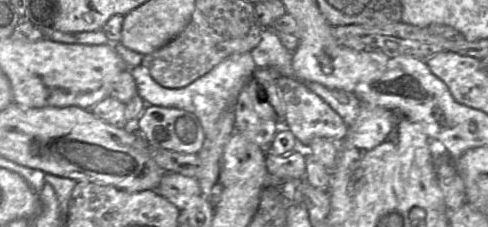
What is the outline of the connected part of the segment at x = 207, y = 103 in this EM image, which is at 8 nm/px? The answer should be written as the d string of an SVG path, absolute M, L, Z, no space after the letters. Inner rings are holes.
M251 53L233 54L217 64L207 74L177 89L159 85L152 78L149 70L142 65L130 68L129 71L136 82L138 95L147 105L179 108L194 114L206 135L225 110L235 109L242 88L253 78L256 68Z

